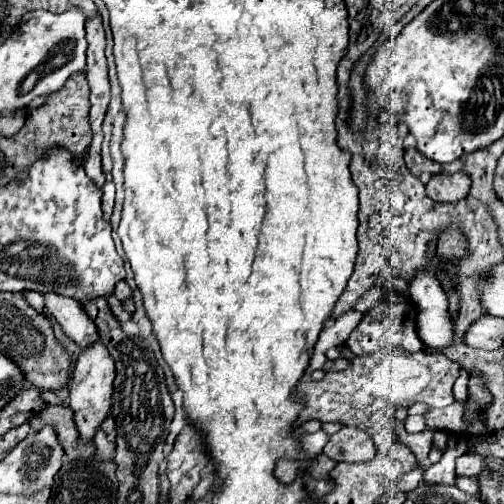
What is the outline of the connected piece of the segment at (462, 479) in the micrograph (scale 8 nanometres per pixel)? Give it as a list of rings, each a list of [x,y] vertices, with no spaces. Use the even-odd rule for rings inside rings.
[[[456,476],[456,486],[468,494],[478,496],[478,482],[474,482],[474,478],[468,476]]]

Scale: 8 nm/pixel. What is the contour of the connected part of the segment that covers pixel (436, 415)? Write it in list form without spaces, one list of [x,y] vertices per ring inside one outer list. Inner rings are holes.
[[[454,402],[446,408],[434,408],[424,416],[426,426],[442,428],[444,432],[466,432],[466,424],[462,422],[464,410],[466,410],[466,402]]]

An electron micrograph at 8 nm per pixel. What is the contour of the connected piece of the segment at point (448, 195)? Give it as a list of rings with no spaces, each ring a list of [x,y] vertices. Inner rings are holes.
[[[464,172],[434,174],[426,184],[426,194],[436,202],[456,202],[468,196],[470,176]]]

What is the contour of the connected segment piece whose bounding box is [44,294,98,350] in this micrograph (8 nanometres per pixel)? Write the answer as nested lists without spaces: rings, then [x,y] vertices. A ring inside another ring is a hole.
[[[44,294],[46,310],[64,328],[66,336],[74,340],[82,350],[98,340],[98,330],[86,310],[74,302],[74,298],[62,298],[60,294]]]

